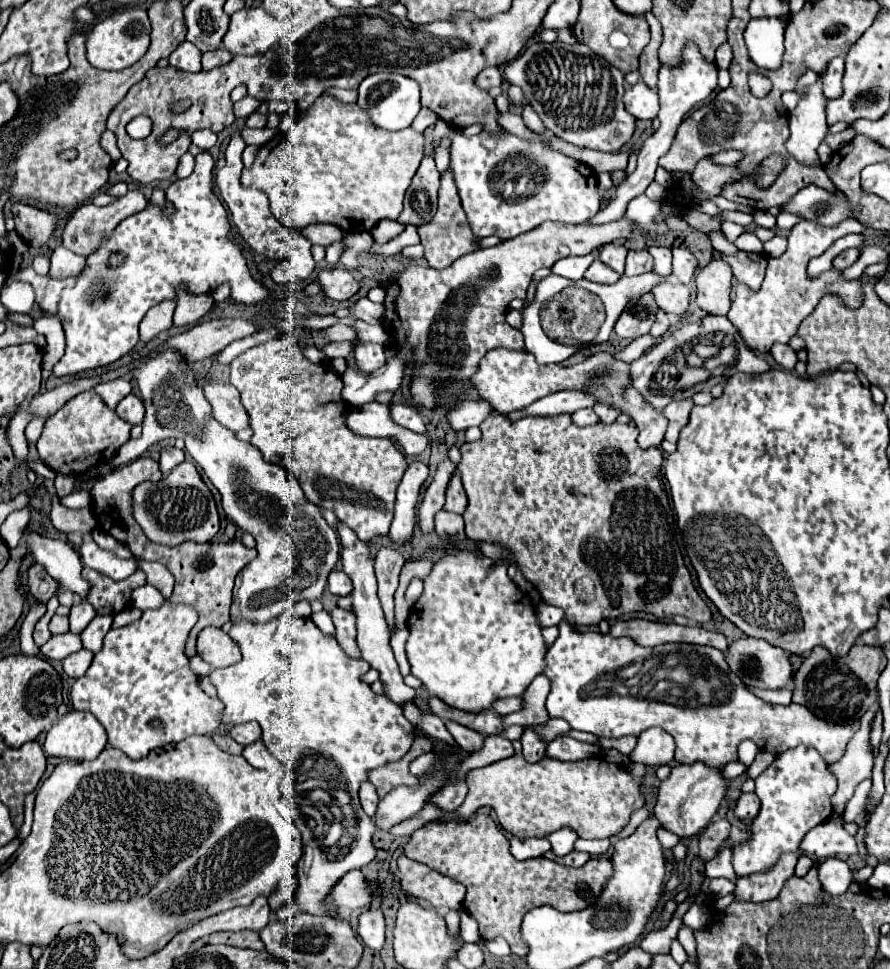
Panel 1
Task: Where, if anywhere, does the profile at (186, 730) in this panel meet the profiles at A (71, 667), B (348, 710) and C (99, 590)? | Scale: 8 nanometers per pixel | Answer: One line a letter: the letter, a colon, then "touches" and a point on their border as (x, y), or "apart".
A: touches (86, 670)
B: touches (223, 708)
C: touches (145, 575)

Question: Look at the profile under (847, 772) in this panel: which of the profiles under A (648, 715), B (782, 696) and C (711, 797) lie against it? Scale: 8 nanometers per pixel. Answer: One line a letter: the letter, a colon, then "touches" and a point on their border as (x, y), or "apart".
A: touches (847, 743)
B: apart
C: apart

